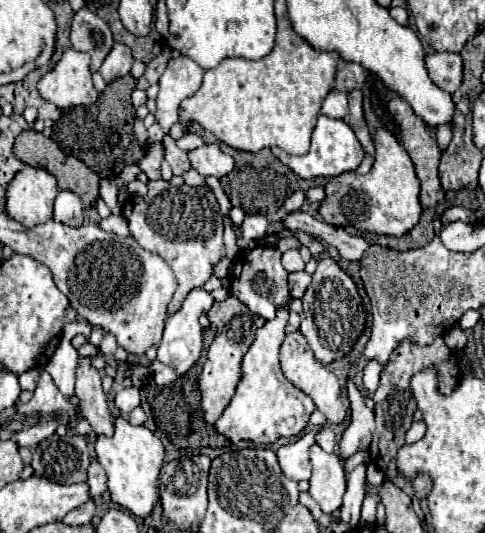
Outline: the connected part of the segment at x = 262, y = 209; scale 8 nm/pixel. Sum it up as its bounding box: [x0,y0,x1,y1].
[201,131,327,215]

